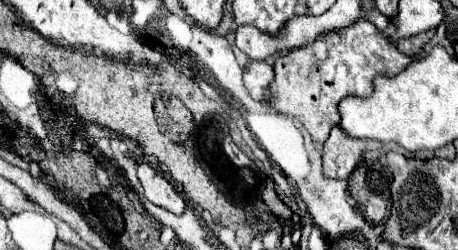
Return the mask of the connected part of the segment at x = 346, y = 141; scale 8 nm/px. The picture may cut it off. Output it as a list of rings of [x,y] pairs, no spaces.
[[[333,126],[329,138],[323,144],[323,172],[333,180],[347,180],[355,170],[359,158],[367,150],[379,150],[377,140],[357,140],[347,136],[341,128]]]

